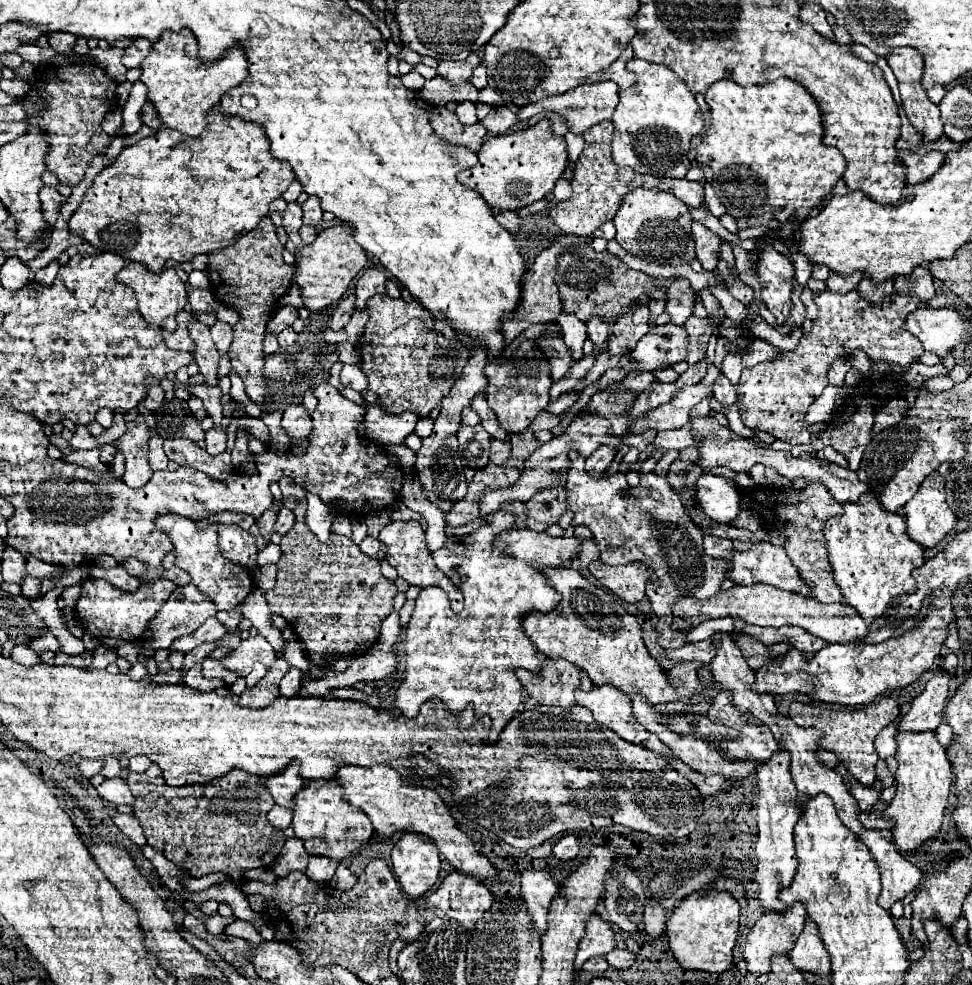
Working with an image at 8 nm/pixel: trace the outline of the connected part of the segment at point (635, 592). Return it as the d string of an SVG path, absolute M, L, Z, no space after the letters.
M596 559L588 565L588 569L604 587L628 603L638 603L644 599L644 587L648 581L652 581L652 573L648 573L646 565L640 561L610 567Z

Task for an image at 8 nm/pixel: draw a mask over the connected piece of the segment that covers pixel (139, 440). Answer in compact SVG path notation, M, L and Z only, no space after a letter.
M138 417L134 423L128 423L128 431L116 441L126 457L126 473L124 483L132 489L138 487L138 481L148 481L152 477L152 469L148 465L148 429Z

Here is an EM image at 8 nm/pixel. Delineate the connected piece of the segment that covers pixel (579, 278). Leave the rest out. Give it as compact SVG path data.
M590 245L574 249L572 253L560 255L556 283L560 285L560 297L564 301L564 311L574 313L578 319L586 321L590 315L602 319L622 317L638 309L642 301L648 299L666 299L666 287L660 285L654 277L642 271L630 269L610 251L594 251Z

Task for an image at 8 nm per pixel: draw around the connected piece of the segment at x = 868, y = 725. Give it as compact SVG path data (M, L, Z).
M880 697L878 701L862 705L862 707L838 707L838 709L794 701L790 705L788 715L796 725L808 725L808 727L820 729L824 733L824 737L818 741L818 745L826 751L832 751L846 765L848 773L858 779L860 785L870 787L876 781L874 763L878 761L878 753L874 749L874 739L884 727L888 727L890 723L894 723L898 719L900 707L890 697Z

